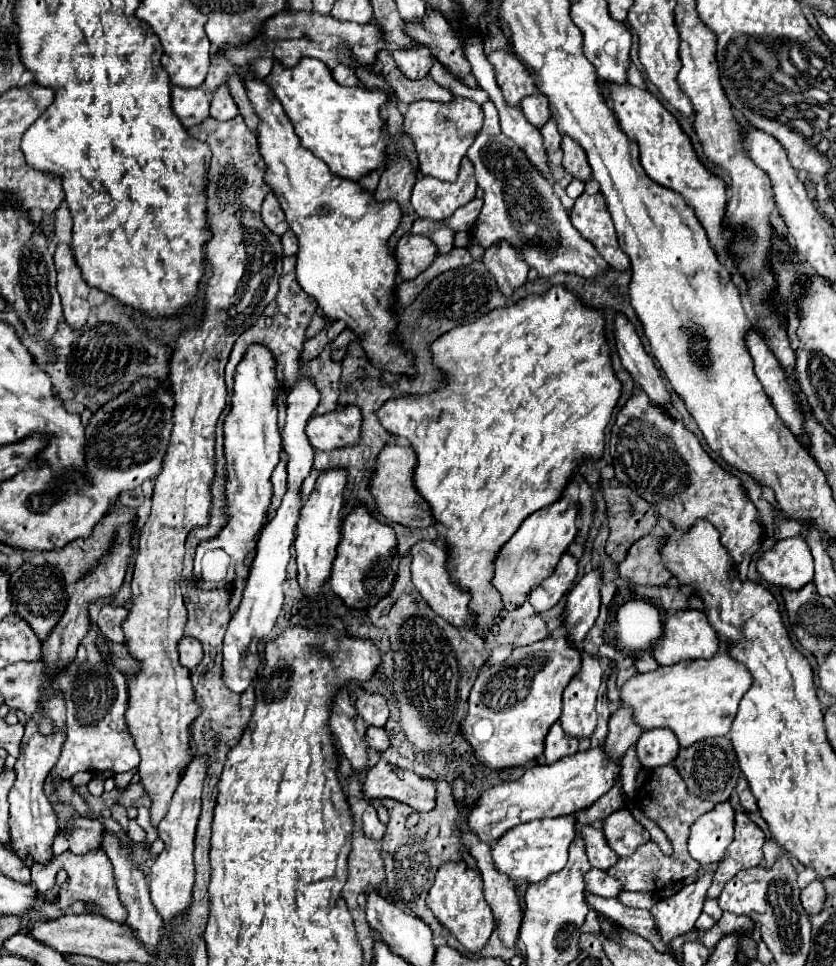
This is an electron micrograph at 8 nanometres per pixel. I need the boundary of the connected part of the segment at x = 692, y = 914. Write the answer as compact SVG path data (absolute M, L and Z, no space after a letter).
M705 874L697 882L683 886L675 896L659 900L651 908L655 930L665 946L671 944L673 938L693 930L695 920L703 912L703 902L707 896L707 888L711 886L711 878L713 874Z

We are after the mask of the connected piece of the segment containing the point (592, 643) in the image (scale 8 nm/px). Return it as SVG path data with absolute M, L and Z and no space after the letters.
M601 605L599 616L595 620L595 626L591 628L591 632L585 636L585 640L581 642L581 648L593 656L597 656L597 648L604 644L604 627L606 624L606 618L608 616L608 607Z

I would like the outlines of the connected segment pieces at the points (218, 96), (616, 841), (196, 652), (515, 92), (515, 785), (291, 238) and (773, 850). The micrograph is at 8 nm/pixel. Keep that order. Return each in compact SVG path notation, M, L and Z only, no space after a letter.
M221 86L219 92L215 92L215 96L211 100L211 116L217 120L229 120L229 118L237 116L237 108L235 108L235 102L233 102L227 86Z
M627 808L609 814L603 822L603 832L609 848L617 856L631 856L641 844L649 840L649 832L633 818Z
M185 636L181 642L179 642L179 656L181 656L181 664L189 670L193 670L199 660L203 658L203 648L199 644L199 640L191 638L191 636Z
M489 52L489 62L495 68L497 84L509 106L519 106L523 96L535 92L535 82L527 68L511 52Z
M589 748L585 752L577 752L551 766L545 764L529 768L519 780L503 782L485 790L469 810L467 828L475 832L479 840L491 844L517 824L575 814L577 810L591 806L599 796L603 796L613 786L617 774L619 764L609 760L603 748Z
M287 230L287 232L281 236L281 242L283 242L283 254L285 254L285 256L293 256L293 254L297 252L297 248L299 248L299 244L297 244L297 240L295 240L295 234L293 234L291 230Z
M768 839L763 846L764 865L766 868L771 868L780 855L781 849L773 839Z

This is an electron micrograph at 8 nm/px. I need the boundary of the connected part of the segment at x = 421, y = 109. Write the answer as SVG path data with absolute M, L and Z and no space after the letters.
M455 96L447 104L419 100L413 102L405 112L405 132L413 136L419 154L419 170L423 176L435 176L439 180L453 182L459 172L459 162L473 142L475 132L483 124L481 106L469 98Z

